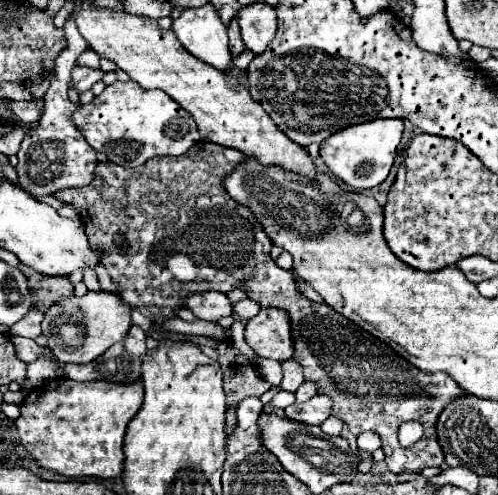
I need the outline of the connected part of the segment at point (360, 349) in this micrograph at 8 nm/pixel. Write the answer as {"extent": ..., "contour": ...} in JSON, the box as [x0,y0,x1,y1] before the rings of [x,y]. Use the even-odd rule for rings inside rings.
{"extent":[54,141,468,473],"contour":[[[198,141],[184,157],[152,157],[152,161],[146,161],[136,169],[126,169],[110,161],[98,163],[96,177],[90,185],[60,189],[54,193],[54,197],[78,209],[88,239],[104,253],[102,265],[110,273],[112,281],[120,285],[120,297],[130,307],[140,309],[142,315],[146,315],[150,321],[156,323],[162,317],[174,317],[176,311],[182,307],[184,297],[188,297],[190,293],[202,293],[206,289],[222,293],[242,289],[260,307],[276,307],[288,311],[294,341],[292,359],[302,365],[304,381],[316,383],[316,393],[332,397],[332,415],[344,421],[354,435],[358,435],[360,431],[378,433],[382,439],[382,451],[386,453],[388,469],[392,473],[440,467],[444,463],[444,453],[436,439],[436,417],[440,417],[440,409],[444,409],[444,405],[468,393],[464,393],[460,385],[446,373],[422,373],[412,363],[406,363],[406,359],[400,357],[392,347],[366,333],[362,327],[334,311],[330,305],[322,303],[322,309],[312,309],[314,303],[298,293],[292,273],[280,269],[270,259],[272,243],[264,233],[260,221],[248,211],[248,207],[236,203],[222,187],[222,179],[244,159],[246,155],[236,149]],[[116,233],[124,233],[130,243],[124,253],[120,253],[120,249],[114,245]],[[176,253],[186,253],[200,267],[194,281],[184,283],[174,279],[168,269],[164,271],[166,261]],[[410,419],[422,423],[424,435],[412,447],[402,447],[398,443],[398,427]]]}

